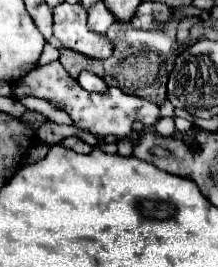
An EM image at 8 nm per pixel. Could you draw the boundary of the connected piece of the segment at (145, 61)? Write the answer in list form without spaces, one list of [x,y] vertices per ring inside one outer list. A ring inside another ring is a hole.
[[[120,24],[120,38],[114,40],[114,52],[112,56],[104,58],[104,60],[96,60],[96,58],[86,58],[84,54],[80,56],[74,50],[66,50],[60,48],[60,64],[68,66],[68,74],[72,78],[78,78],[78,74],[82,70],[94,72],[100,78],[104,78],[110,86],[120,88],[122,92],[140,96],[148,102],[154,104],[164,104],[166,102],[166,82],[168,82],[168,74],[172,72],[172,40],[166,40],[166,36],[162,36],[162,32],[140,32],[136,28],[132,28],[130,24]],[[160,50],[168,50],[168,58],[160,52]]]

